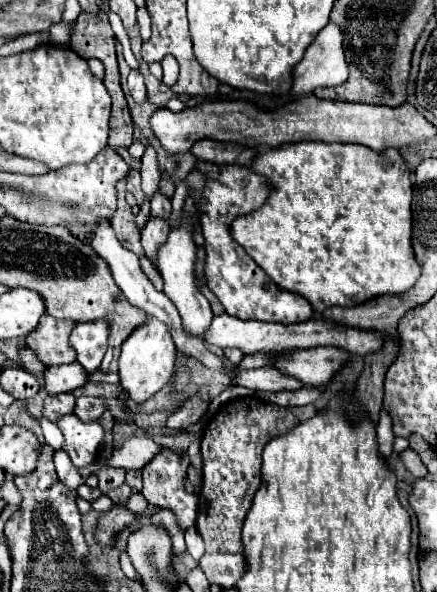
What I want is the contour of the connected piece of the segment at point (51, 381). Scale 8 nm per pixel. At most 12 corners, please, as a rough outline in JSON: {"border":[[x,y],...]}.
{"border":[[79,365],[45,369],[47,397],[87,383],[87,371]]}

